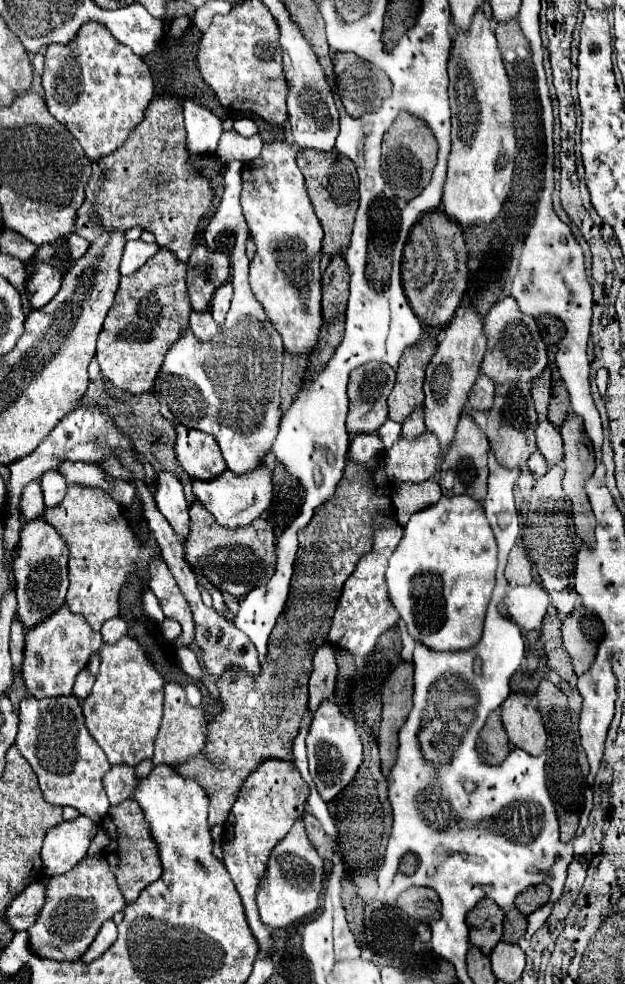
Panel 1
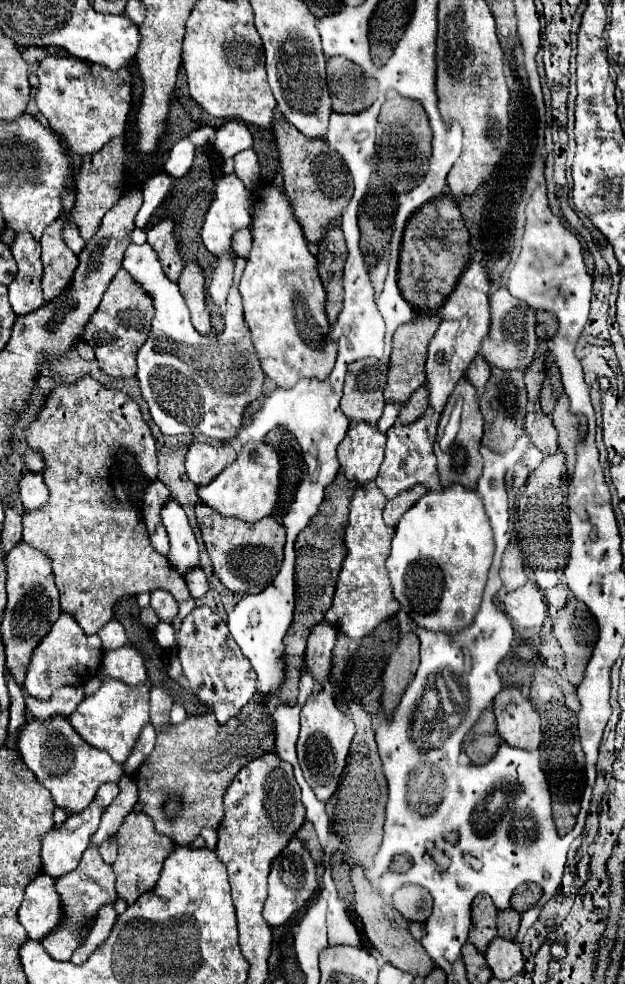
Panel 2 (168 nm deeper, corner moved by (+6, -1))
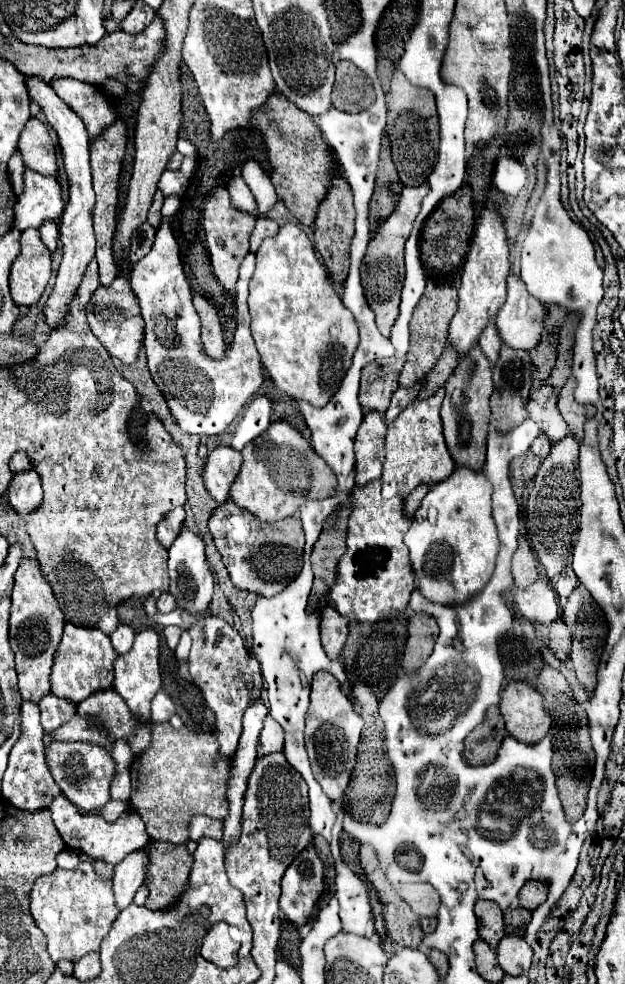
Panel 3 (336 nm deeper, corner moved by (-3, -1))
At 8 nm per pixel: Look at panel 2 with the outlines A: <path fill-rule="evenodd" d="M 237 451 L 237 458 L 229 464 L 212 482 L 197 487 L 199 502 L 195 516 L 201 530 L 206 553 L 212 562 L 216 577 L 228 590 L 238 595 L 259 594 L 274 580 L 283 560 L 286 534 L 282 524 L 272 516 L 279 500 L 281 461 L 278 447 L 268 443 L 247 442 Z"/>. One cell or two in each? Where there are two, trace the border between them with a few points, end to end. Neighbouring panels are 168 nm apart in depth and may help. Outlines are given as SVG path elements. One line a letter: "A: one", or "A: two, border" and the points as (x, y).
A: two, border (199, 501), (221, 515), (238, 517), (249, 522), (271, 516)

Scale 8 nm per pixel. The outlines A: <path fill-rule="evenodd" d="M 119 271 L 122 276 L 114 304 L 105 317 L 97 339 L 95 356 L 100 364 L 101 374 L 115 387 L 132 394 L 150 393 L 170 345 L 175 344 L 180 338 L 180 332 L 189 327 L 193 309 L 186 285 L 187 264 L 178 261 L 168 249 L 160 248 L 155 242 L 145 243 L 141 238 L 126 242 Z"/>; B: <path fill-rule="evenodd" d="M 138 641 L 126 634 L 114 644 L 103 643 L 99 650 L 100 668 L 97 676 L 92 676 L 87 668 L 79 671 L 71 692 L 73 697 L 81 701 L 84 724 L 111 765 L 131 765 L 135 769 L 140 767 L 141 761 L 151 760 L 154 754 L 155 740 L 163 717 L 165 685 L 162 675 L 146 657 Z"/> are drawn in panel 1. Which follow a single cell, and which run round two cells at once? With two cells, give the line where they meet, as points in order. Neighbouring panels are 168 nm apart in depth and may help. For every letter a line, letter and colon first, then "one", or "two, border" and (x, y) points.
A: two, border (161, 248), (136, 270), (122, 275)
B: two, border (95, 677), (89, 692), (82, 701)

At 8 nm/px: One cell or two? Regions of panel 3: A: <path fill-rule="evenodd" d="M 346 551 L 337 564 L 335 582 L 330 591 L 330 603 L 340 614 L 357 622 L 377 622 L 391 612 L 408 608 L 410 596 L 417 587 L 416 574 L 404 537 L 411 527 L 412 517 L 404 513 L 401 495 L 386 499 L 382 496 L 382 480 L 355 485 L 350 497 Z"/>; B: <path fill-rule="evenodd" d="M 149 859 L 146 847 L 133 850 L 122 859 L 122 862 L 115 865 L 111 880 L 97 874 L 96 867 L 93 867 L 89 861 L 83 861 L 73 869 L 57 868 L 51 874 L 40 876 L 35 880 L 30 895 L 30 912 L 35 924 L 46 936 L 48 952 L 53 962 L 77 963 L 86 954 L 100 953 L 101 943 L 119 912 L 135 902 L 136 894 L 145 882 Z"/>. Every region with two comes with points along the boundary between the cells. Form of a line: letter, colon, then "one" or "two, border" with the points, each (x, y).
A: one
B: two, border (111, 880), (115, 905), (120, 910)

